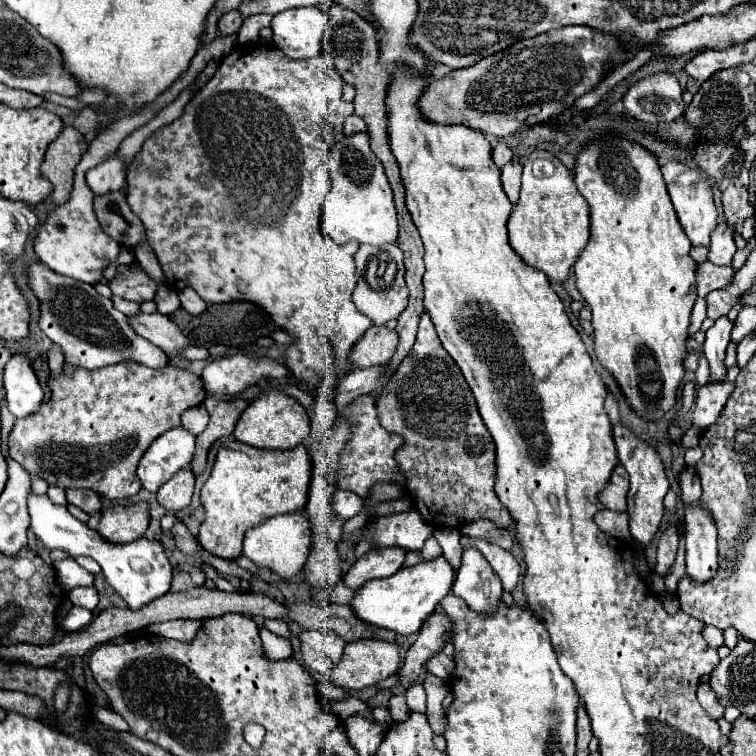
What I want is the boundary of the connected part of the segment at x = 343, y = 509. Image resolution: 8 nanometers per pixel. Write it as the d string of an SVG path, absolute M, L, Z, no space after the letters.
M337 490L335 492L335 514L343 514L343 518L351 518L359 514L363 508L363 498L359 498L351 490Z

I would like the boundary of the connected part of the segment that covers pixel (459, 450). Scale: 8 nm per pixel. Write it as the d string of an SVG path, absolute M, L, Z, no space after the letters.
M427 314L421 316L417 340L411 348L411 352L403 358L397 372L391 376L383 392L377 396L375 402L379 422L385 426L385 430L397 434L403 438L401 448L395 452L395 462L405 476L405 488L415 502L415 508L423 518L429 522L429 514L433 517L433 524L438 527L449 526L458 528L459 524L489 518L499 528L513 526L513 518L509 510L499 502L495 494L495 442L487 430L487 426L481 420L481 414L477 412L477 402L459 370L459 366L453 362L453 358L447 358L447 352L443 350L435 328L431 326L431 318Z

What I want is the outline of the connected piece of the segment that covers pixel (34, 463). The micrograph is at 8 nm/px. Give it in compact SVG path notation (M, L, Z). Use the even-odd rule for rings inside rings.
M125 362L119 366L105 366L103 370L75 370L75 366L63 366L63 372L49 380L51 400L43 402L41 410L31 418L15 422L9 434L9 454L27 472L39 474L47 484L61 488L91 488L105 498L129 498L141 490L137 478L137 464L151 442L165 430L181 424L179 416L183 410L199 406L205 400L203 382L199 376L165 366L163 370L151 370L137 362Z

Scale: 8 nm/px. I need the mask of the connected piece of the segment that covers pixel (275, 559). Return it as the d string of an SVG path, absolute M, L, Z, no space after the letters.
M305 512L285 514L285 516L267 518L259 526L249 528L243 540L243 556L247 556L257 568L273 570L281 580L291 580L303 570L309 546L311 546L311 526L307 522Z

